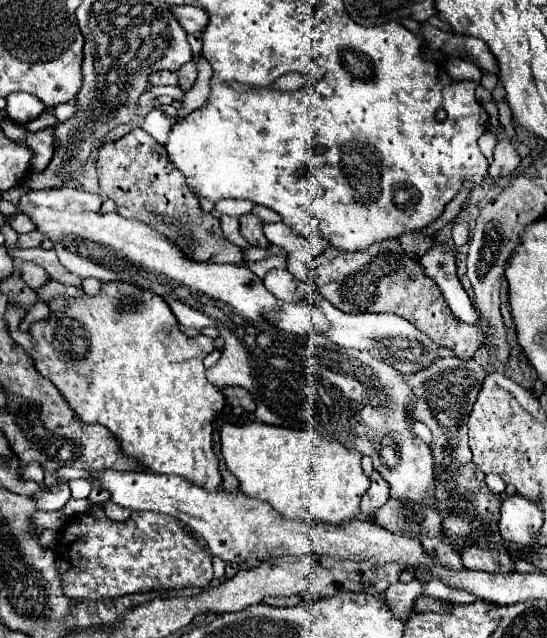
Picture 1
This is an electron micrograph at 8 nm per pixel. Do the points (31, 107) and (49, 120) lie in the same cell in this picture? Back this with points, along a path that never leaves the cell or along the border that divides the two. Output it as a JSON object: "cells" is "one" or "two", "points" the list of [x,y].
{"cells":"two","points":[[22,124],[35,120],[44,111],[47,110]]}

